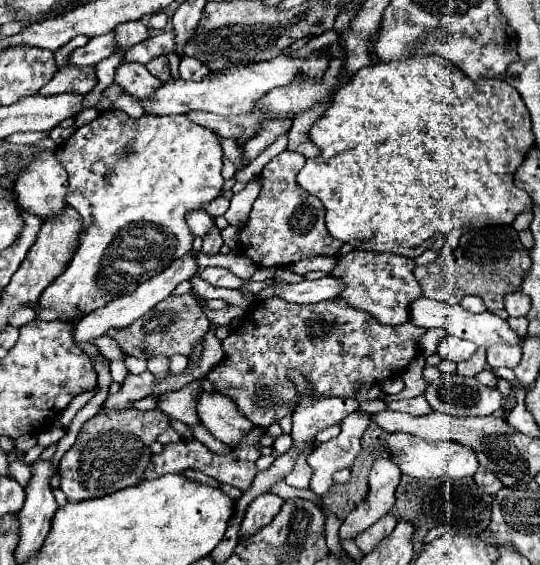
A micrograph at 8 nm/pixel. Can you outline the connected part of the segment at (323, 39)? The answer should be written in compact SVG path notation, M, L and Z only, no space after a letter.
M329 30L329 32L323 32L323 34L319 34L319 36L315 36L315 38L311 38L303 48L299 48L297 52L293 52L293 54L289 54L289 56L295 56L295 58L305 58L305 56L309 56L313 50L319 50L319 48L323 48L323 46L327 46L327 44L331 44L331 42L335 42L339 36L337 36L337 32L333 32L333 30Z

